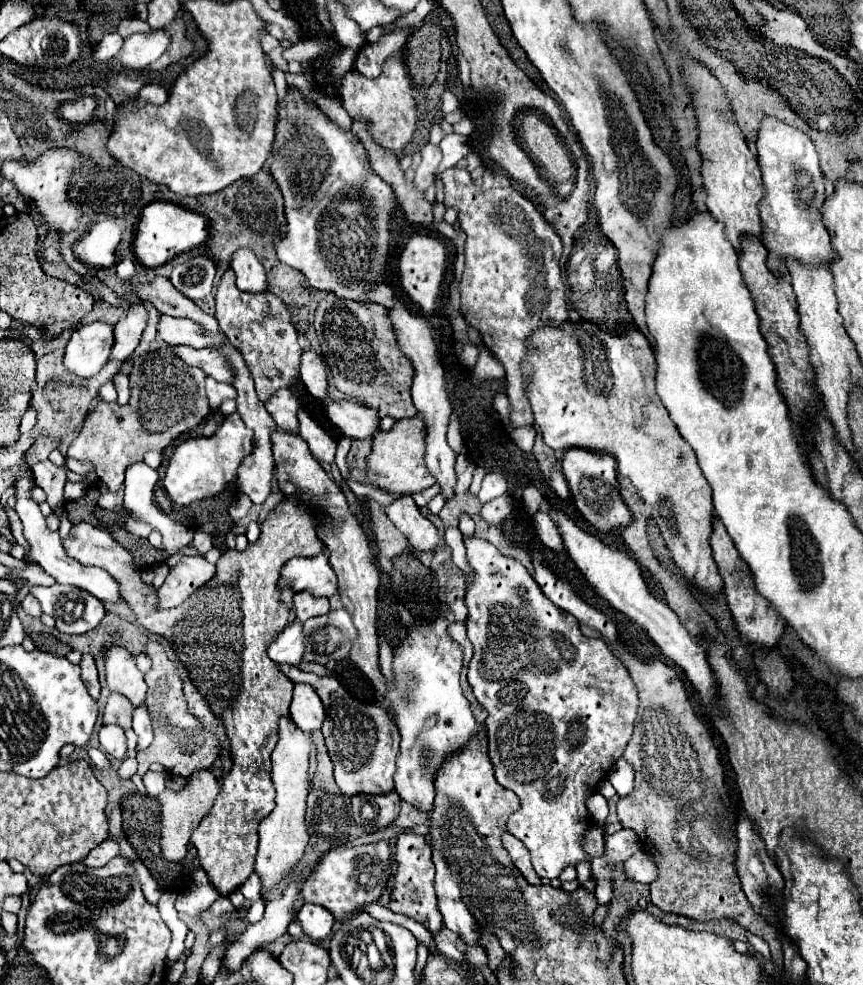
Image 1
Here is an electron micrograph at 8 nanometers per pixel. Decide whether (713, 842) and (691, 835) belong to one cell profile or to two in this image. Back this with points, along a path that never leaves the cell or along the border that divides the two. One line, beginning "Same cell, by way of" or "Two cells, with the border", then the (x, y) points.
Same cell, by way of (710, 845), (703, 838)

